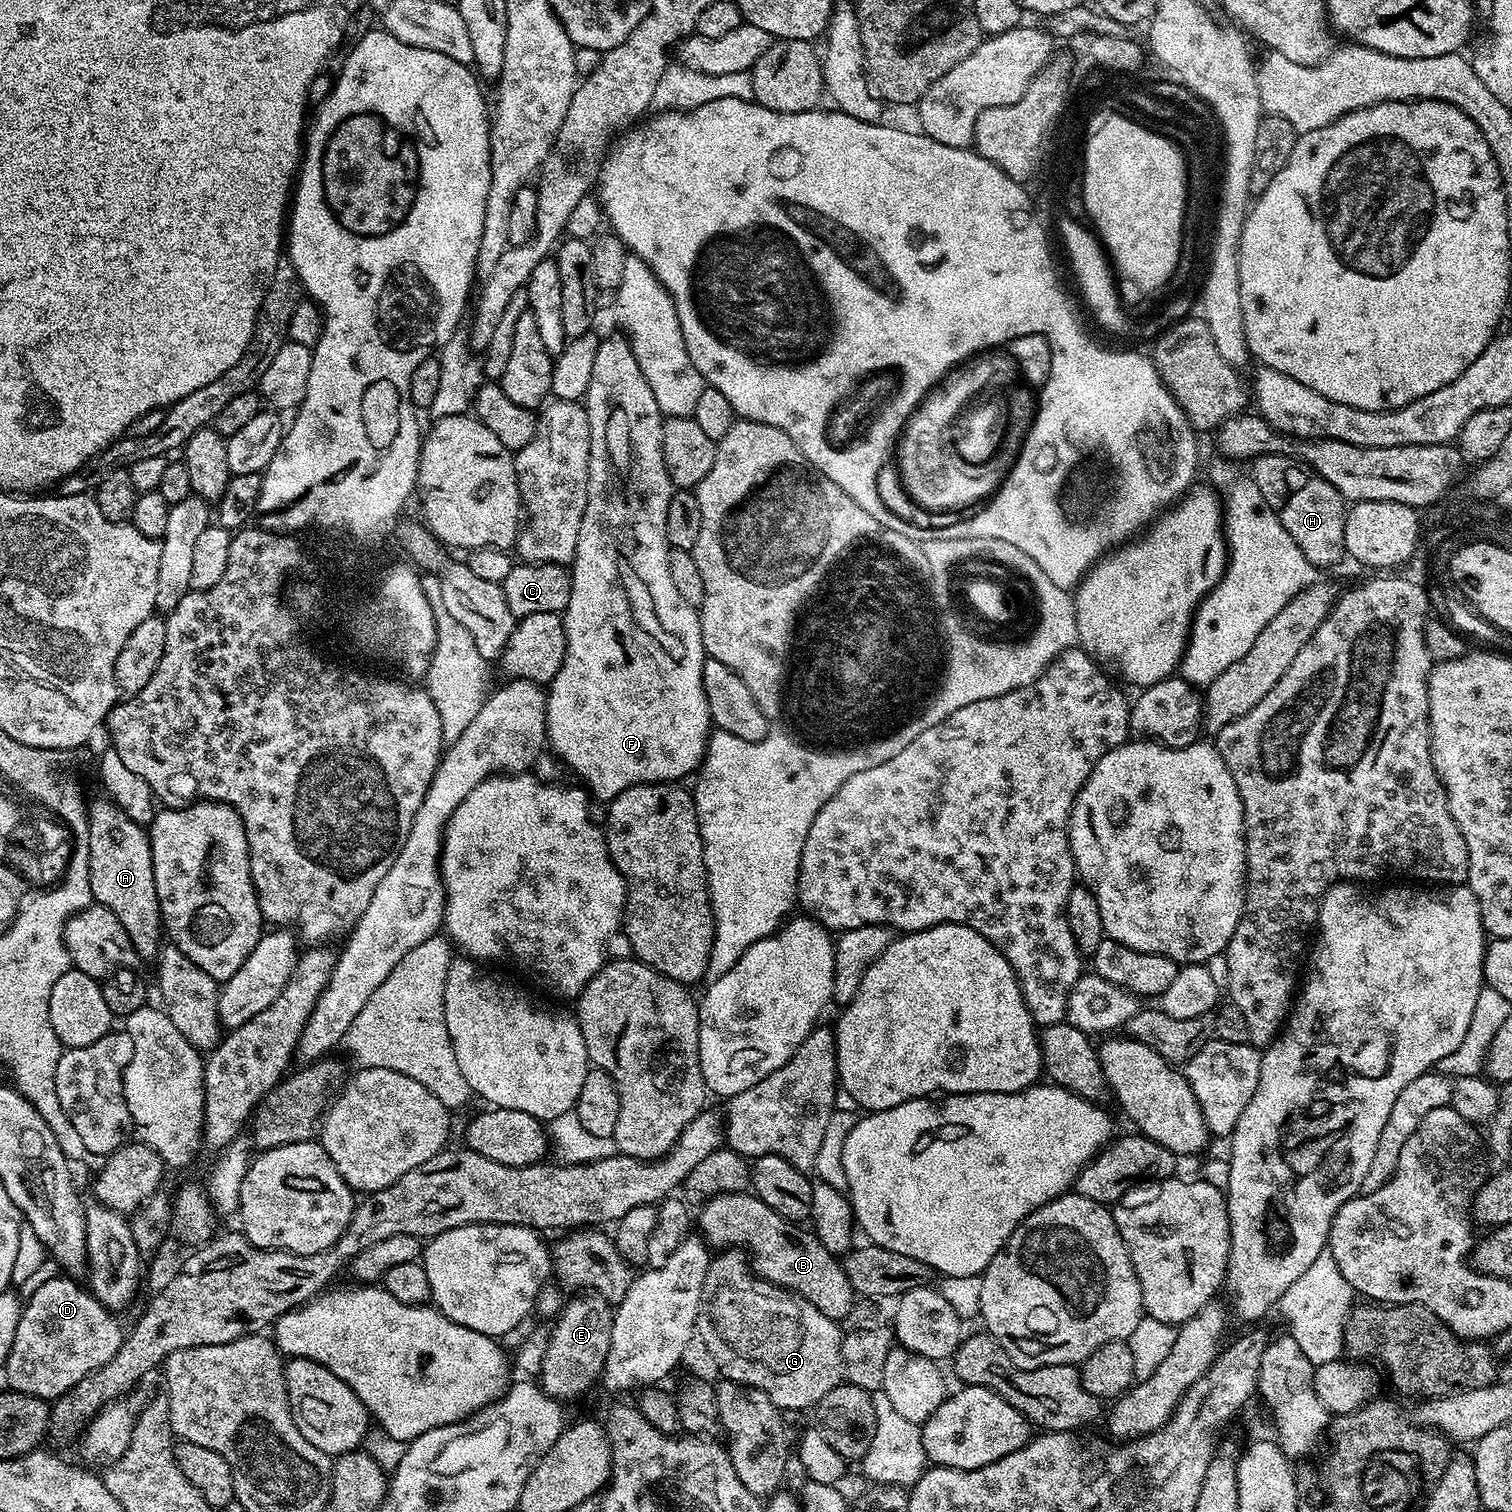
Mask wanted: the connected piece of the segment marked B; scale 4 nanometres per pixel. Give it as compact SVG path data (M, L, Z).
M748 1192L722 1194L705 1200L699 1212L699 1235L713 1249L733 1247L747 1250L754 1257L755 1271L763 1279L806 1297L818 1306L818 1310L822 1310L822 1314L826 1314L826 1318L844 1322L851 1314L854 1293L850 1278L846 1278L843 1263L830 1250L826 1250L826 1246L822 1246L815 1231L782 1218L782 1214L770 1210L766 1202Z

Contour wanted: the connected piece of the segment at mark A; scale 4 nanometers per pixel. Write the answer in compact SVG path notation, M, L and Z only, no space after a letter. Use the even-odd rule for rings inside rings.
M110 798L96 800L87 805L88 810L88 873L90 874L90 890L93 901L99 907L110 910L118 922L122 922L122 930L130 934L134 948L140 955L141 961L155 961L160 955L162 947L162 921L160 919L160 903L158 890L154 886L154 858L152 844L148 840L145 825L134 822Z

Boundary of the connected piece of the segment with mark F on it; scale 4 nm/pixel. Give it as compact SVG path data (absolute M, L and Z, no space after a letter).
M605 335L601 339L598 346L598 358L594 358L594 374L590 374L590 386L588 393L582 398L582 403L588 410L590 422L590 466L588 467L586 514L582 514L582 526L578 526L576 557L570 565L572 573L570 602L562 613L566 630L566 658L558 674L546 688L548 693L546 744L563 762L565 769L572 771L573 768L585 780L583 783L587 791L595 799L597 796L598 799L604 800L603 802L611 802L615 796L622 794L622 790L630 786L680 782L683 781L683 776L690 775L691 777L704 763L704 751L708 749L708 737L714 725L710 718L710 706L706 702L706 690L702 684L702 666L706 653L702 642L700 613L689 602L682 600L682 594L674 586L668 565L670 545L666 538L666 510L670 506L674 489L662 454L662 426L665 417L661 413L658 402L654 402L654 390L650 390L650 382L646 382L646 374L642 374L642 366L638 366L634 358L634 350L628 345L623 335L608 337Z

